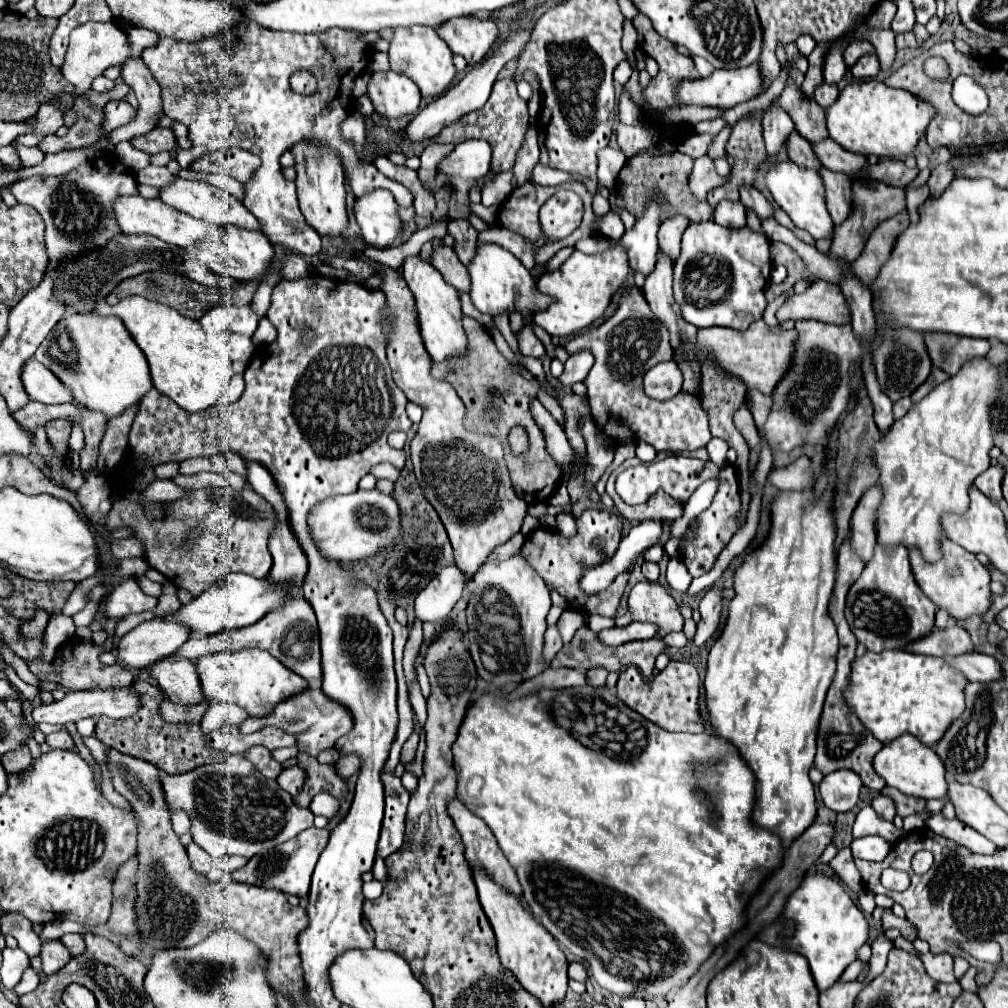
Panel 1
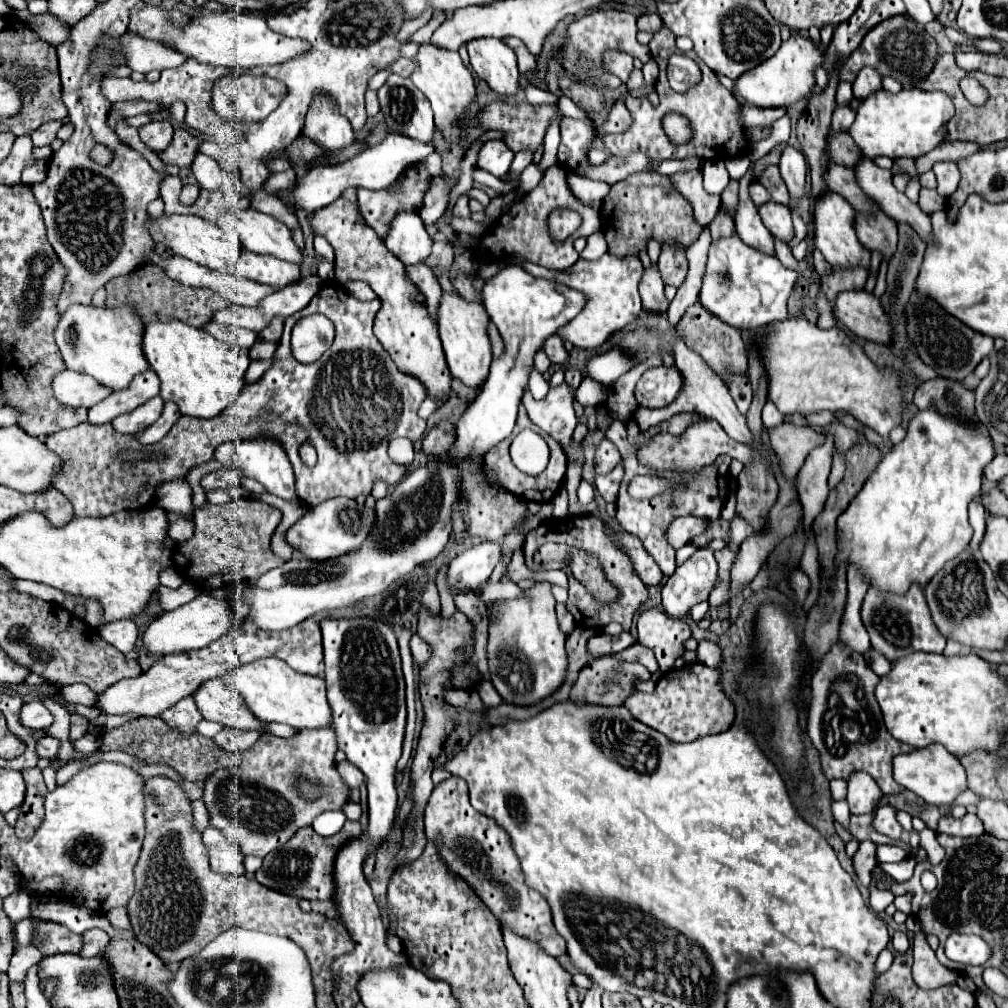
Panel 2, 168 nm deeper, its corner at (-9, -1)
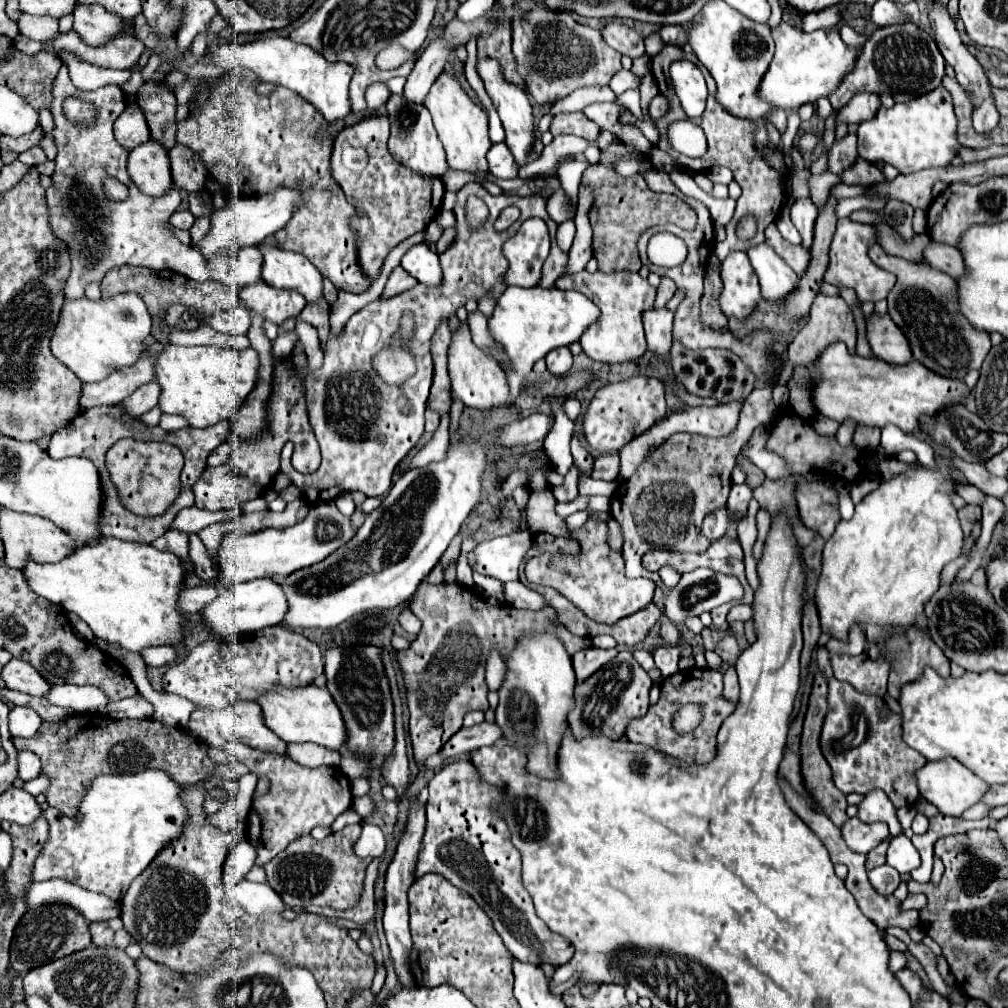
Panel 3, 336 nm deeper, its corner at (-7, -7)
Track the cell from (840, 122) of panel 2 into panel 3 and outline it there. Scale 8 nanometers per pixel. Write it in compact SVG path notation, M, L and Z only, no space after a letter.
M847 134L841 140L835 140L829 150L829 170L833 174L841 174L847 170L857 158L857 136Z

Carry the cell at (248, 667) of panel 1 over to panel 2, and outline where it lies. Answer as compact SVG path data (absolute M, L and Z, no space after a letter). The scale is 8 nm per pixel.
M263 658L229 672L223 678L225 684L237 688L245 696L249 710L263 722L281 722L297 730L331 726L331 706L325 696L325 680L319 676L297 674L279 658Z

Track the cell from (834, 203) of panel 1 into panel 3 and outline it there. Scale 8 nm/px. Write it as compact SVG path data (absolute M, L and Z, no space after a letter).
M879 244L869 248L869 258L879 268L897 276L895 286L887 294L889 316L909 340L913 358L931 372L953 380L963 380L973 368L979 370L987 352L991 350L991 340L987 332L979 332L967 320L963 320L955 300L955 280L945 272L931 268L927 262L909 262L889 256Z

